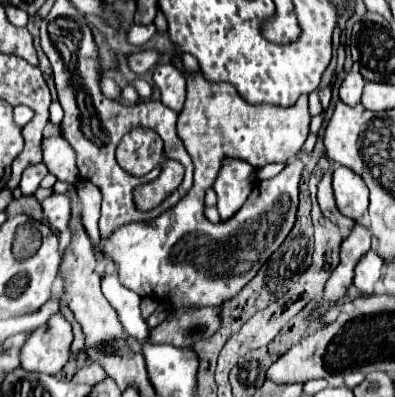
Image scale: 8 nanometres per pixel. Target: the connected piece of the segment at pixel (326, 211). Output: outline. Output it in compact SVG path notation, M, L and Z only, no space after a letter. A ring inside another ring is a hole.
M332 168L322 176L320 184L318 184L318 204L320 204L320 210L322 214L332 220L336 226L340 228L352 228L354 226L354 220L348 220L346 216L342 216L336 208L336 202L334 202L334 194L332 194L332 188L328 186L328 176L332 176Z

